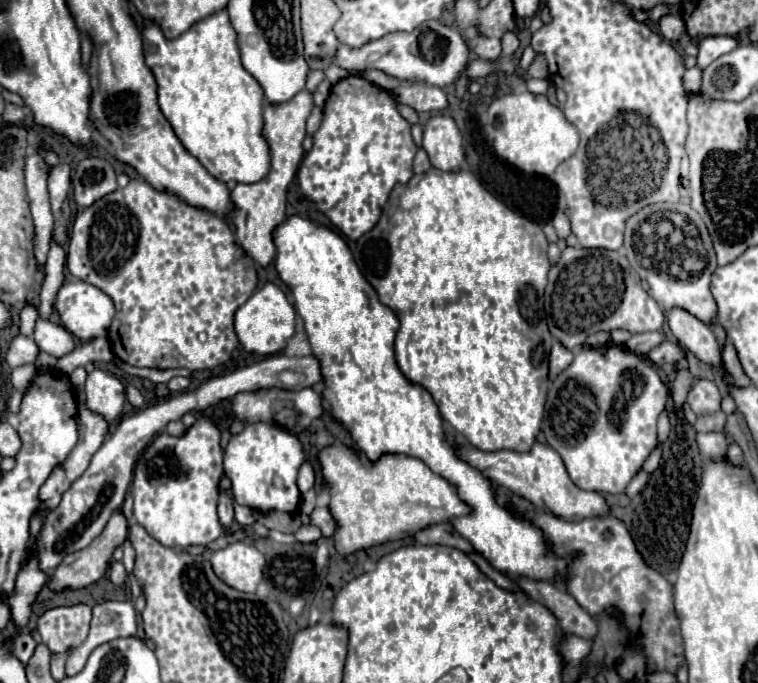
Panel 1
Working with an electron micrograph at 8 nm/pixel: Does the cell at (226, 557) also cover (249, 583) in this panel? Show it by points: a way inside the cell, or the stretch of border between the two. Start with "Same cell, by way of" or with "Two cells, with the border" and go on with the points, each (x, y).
Same cell, by way of (238, 568)

